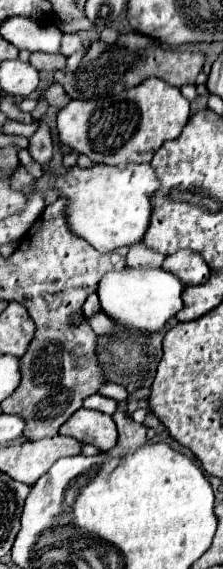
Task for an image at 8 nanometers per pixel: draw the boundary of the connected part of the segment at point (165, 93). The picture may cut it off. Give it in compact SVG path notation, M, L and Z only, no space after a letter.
M148 78L142 86L130 88L114 98L70 100L70 104L58 112L58 138L96 164L126 166L130 162L150 162L166 140L180 136L188 118L190 102L180 94L180 88L158 78Z

